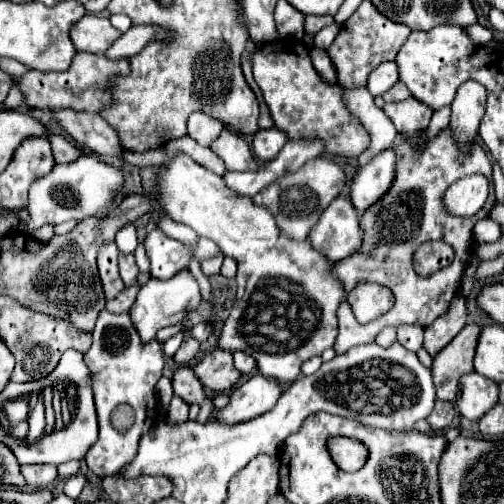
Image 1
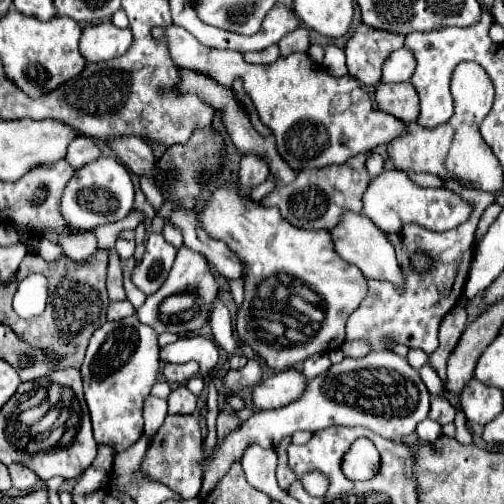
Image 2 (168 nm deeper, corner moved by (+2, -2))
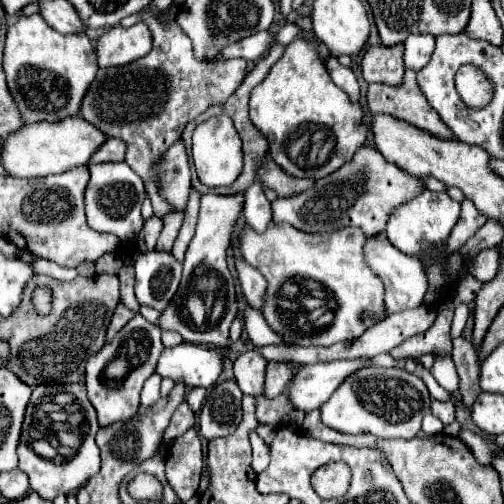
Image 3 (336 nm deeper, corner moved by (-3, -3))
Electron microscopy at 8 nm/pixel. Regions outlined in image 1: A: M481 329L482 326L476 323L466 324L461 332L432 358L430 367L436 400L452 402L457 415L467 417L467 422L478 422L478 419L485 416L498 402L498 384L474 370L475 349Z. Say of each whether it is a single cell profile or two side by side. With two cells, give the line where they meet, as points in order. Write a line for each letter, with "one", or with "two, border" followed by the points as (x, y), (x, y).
A: two, border (473, 370), (471, 369), (466, 372), (458, 380), (457, 396), (452, 402)

